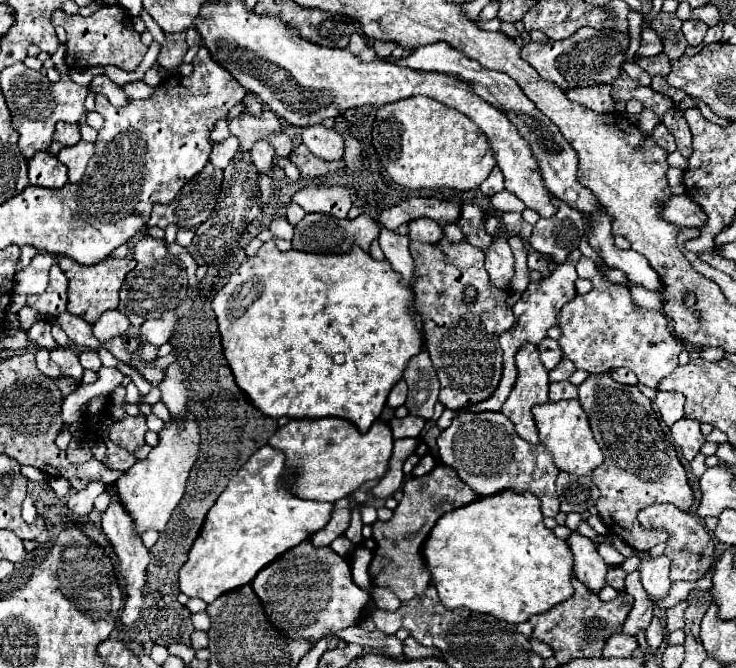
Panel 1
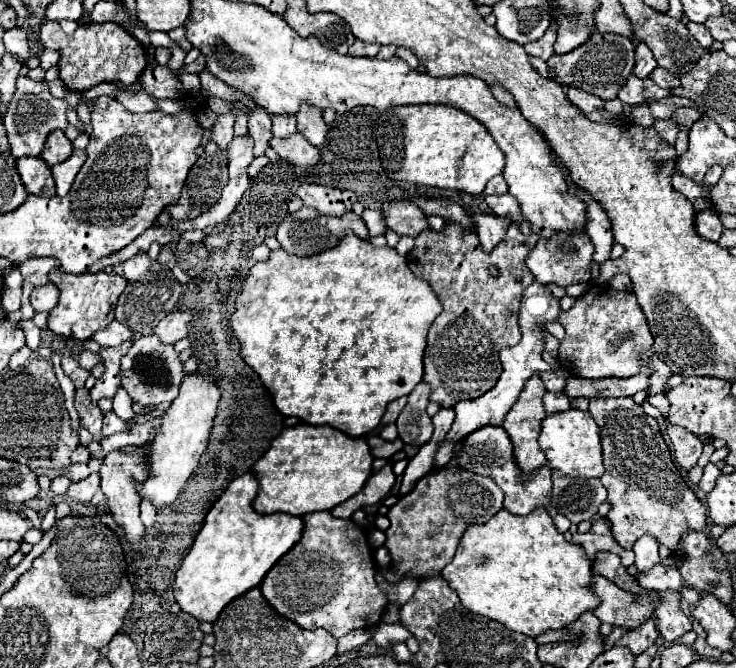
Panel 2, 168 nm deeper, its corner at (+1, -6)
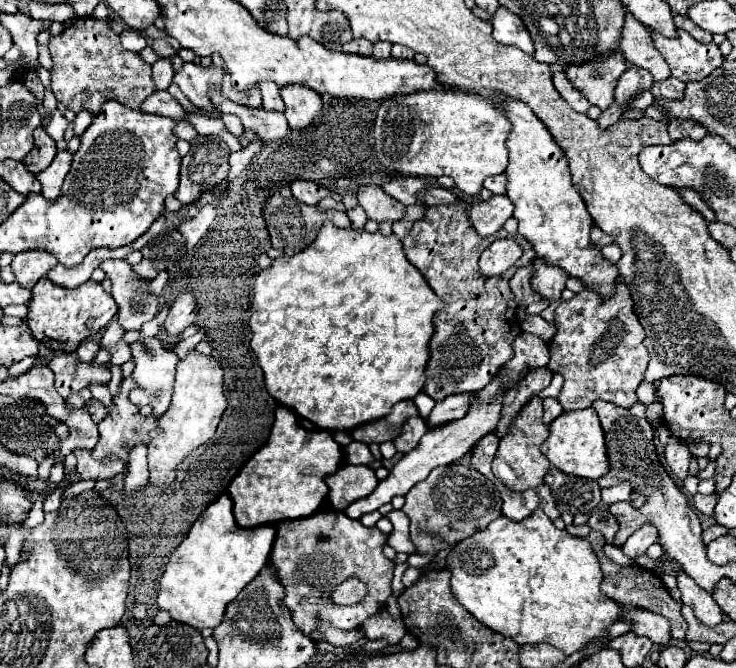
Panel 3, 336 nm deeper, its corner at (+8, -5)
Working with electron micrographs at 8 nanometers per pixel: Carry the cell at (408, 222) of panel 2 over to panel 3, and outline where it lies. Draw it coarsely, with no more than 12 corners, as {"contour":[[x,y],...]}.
{"contour":[[363,185],[357,201],[369,219],[397,221],[405,205],[381,187]]}

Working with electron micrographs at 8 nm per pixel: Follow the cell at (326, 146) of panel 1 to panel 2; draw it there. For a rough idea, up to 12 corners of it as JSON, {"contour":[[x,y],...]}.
{"contour":[[300,108],[298,132],[322,148],[328,126],[316,108]]}

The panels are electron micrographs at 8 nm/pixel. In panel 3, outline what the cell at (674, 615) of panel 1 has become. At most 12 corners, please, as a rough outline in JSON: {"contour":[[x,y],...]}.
{"contour":[[591,531],[603,575],[601,589],[629,609],[667,617],[673,639],[685,639],[681,603],[653,571],[617,565]]}

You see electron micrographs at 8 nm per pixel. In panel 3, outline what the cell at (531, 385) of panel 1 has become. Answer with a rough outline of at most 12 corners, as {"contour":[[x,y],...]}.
{"contour":[[533,397],[499,441],[493,475],[513,491],[543,485],[549,437]]}

